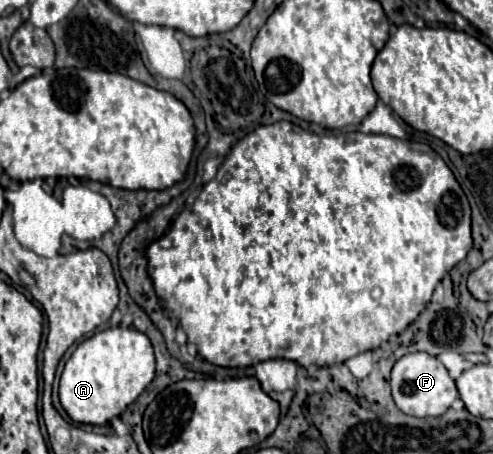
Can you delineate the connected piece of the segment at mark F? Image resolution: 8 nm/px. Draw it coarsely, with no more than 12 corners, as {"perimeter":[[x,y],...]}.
{"perimeter":[[424,352],[392,368],[396,406],[444,414],[458,396],[444,364]]}

